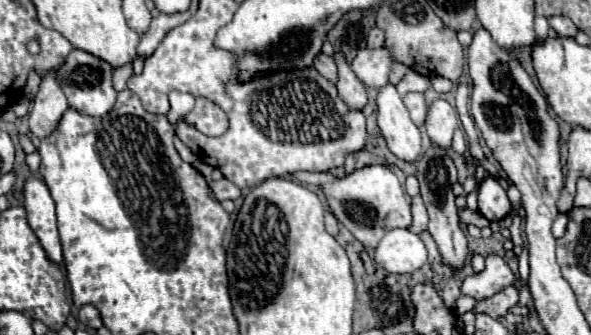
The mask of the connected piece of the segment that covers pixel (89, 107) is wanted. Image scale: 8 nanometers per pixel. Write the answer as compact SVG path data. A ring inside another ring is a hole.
M73 49L69 53L69 57L63 61L63 65L59 67L59 79L63 83L63 91L69 99L69 105L75 107L77 111L101 117L113 109L115 99L117 99L117 91L113 87L113 67L107 61L95 57L87 51Z

